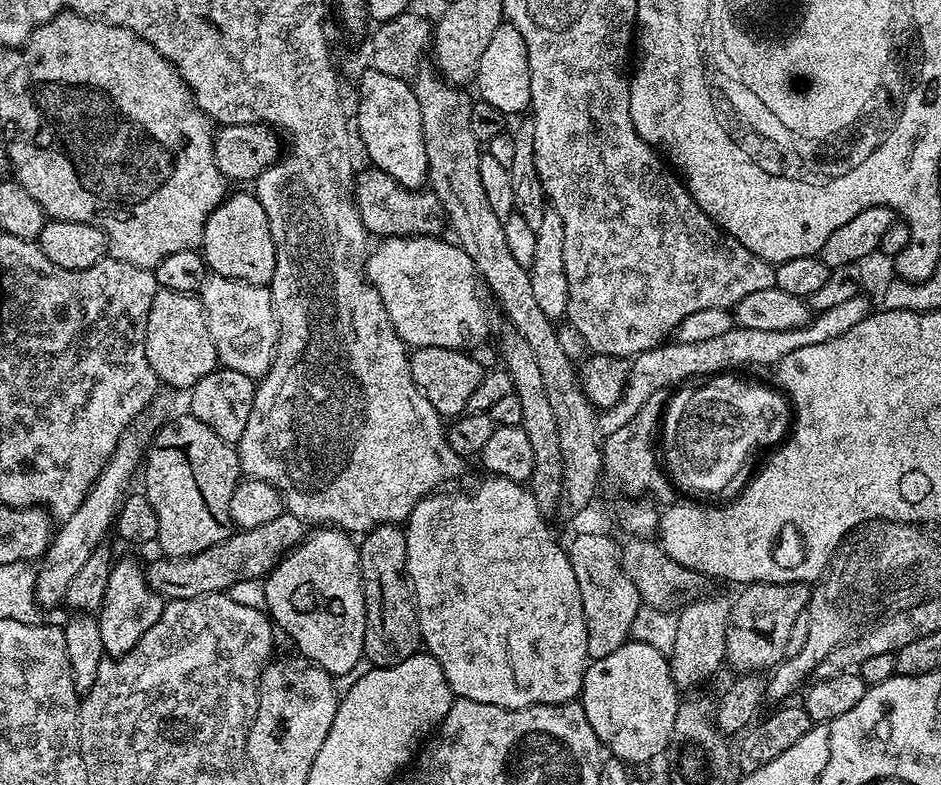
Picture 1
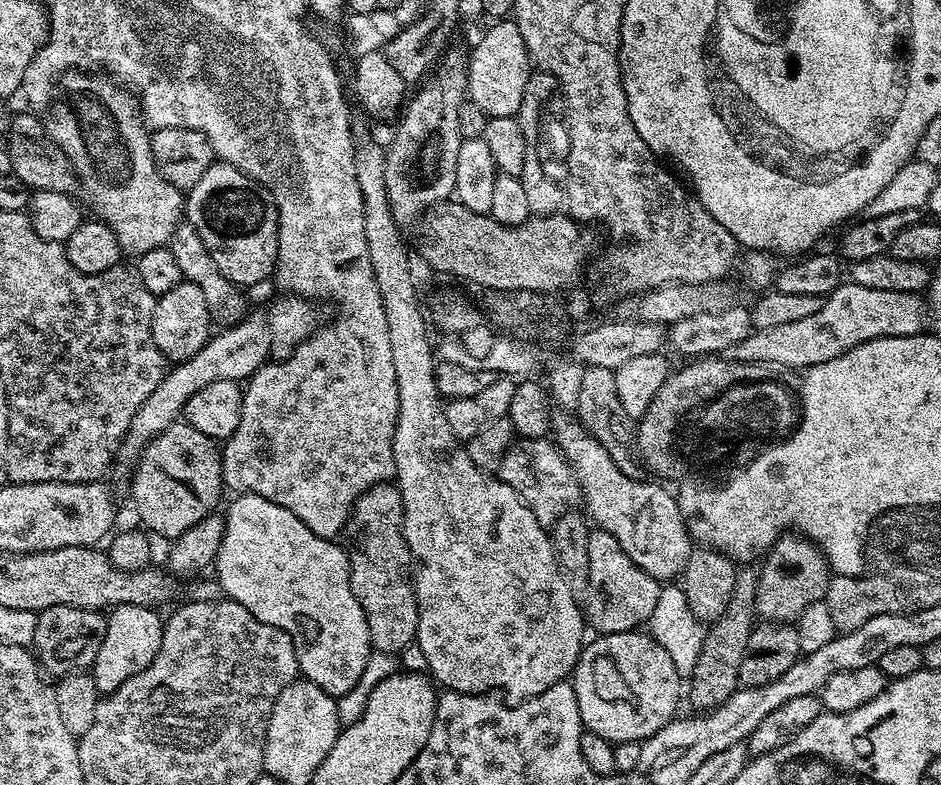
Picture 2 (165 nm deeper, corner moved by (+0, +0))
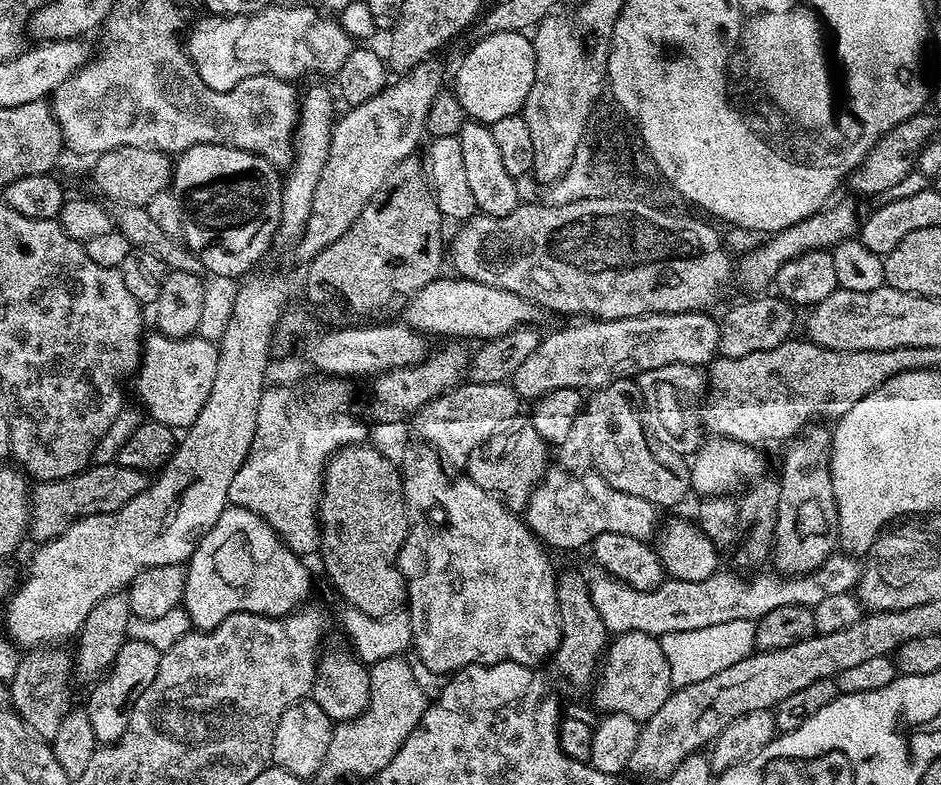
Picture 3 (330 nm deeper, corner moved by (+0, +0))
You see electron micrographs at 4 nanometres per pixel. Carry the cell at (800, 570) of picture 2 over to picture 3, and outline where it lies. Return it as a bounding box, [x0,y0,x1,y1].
[775,426,840,574]

